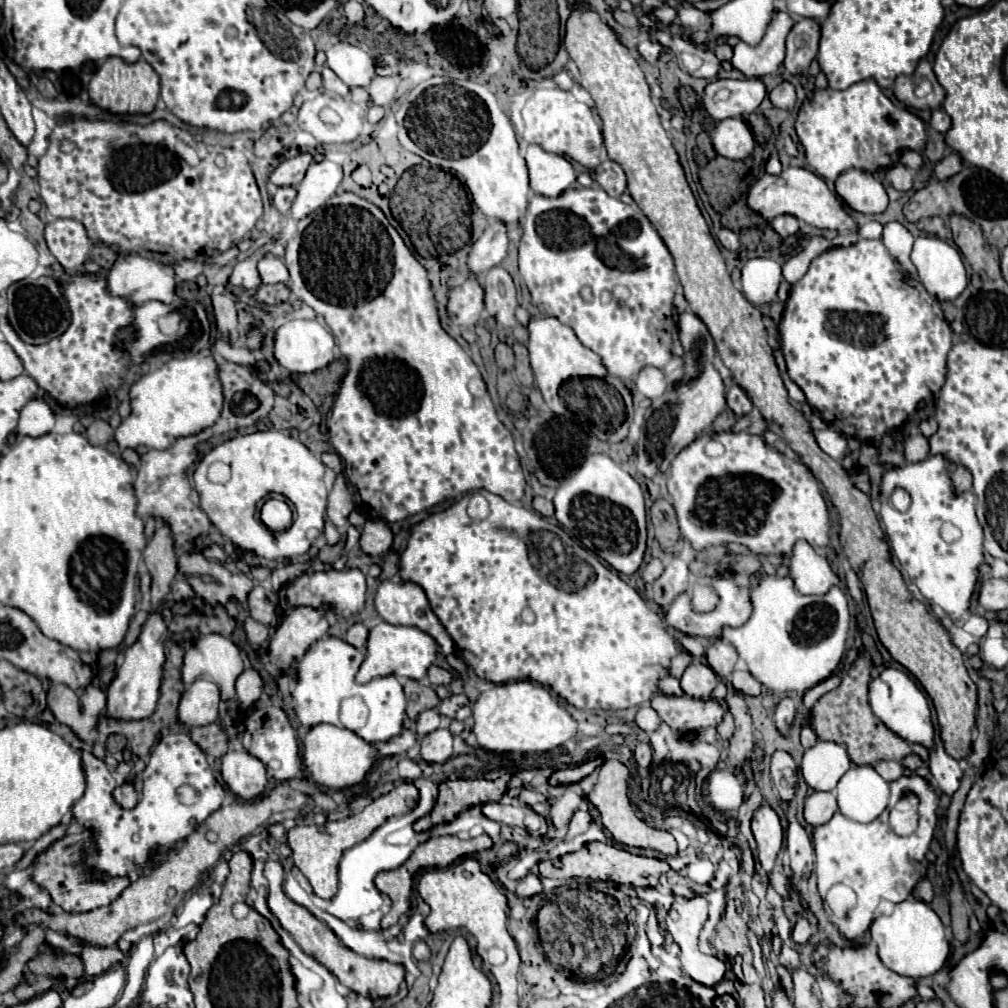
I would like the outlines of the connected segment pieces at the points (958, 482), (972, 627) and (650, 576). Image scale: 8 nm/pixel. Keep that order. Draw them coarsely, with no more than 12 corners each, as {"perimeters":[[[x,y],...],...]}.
{"perimeters":[[[966,466],[954,472],[954,486],[972,490],[972,474]],[[972,614],[964,630],[976,638],[988,632],[988,620]],[[658,558],[646,564],[642,570],[644,582],[654,582],[664,570]]]}

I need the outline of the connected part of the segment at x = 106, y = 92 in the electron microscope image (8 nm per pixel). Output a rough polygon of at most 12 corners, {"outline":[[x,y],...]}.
{"outline":[[110,56],[90,100],[110,112],[148,114],[158,74],[146,60]]}

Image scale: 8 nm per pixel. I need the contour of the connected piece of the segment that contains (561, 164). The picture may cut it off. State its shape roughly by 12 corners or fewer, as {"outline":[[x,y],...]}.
{"outline":[[538,144],[524,154],[530,188],[558,198],[576,188],[576,170]]}

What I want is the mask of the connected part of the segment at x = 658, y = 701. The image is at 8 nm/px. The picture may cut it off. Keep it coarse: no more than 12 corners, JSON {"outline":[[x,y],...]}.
{"outline":[[656,694],[652,708],[674,730],[716,728],[716,698]]}

